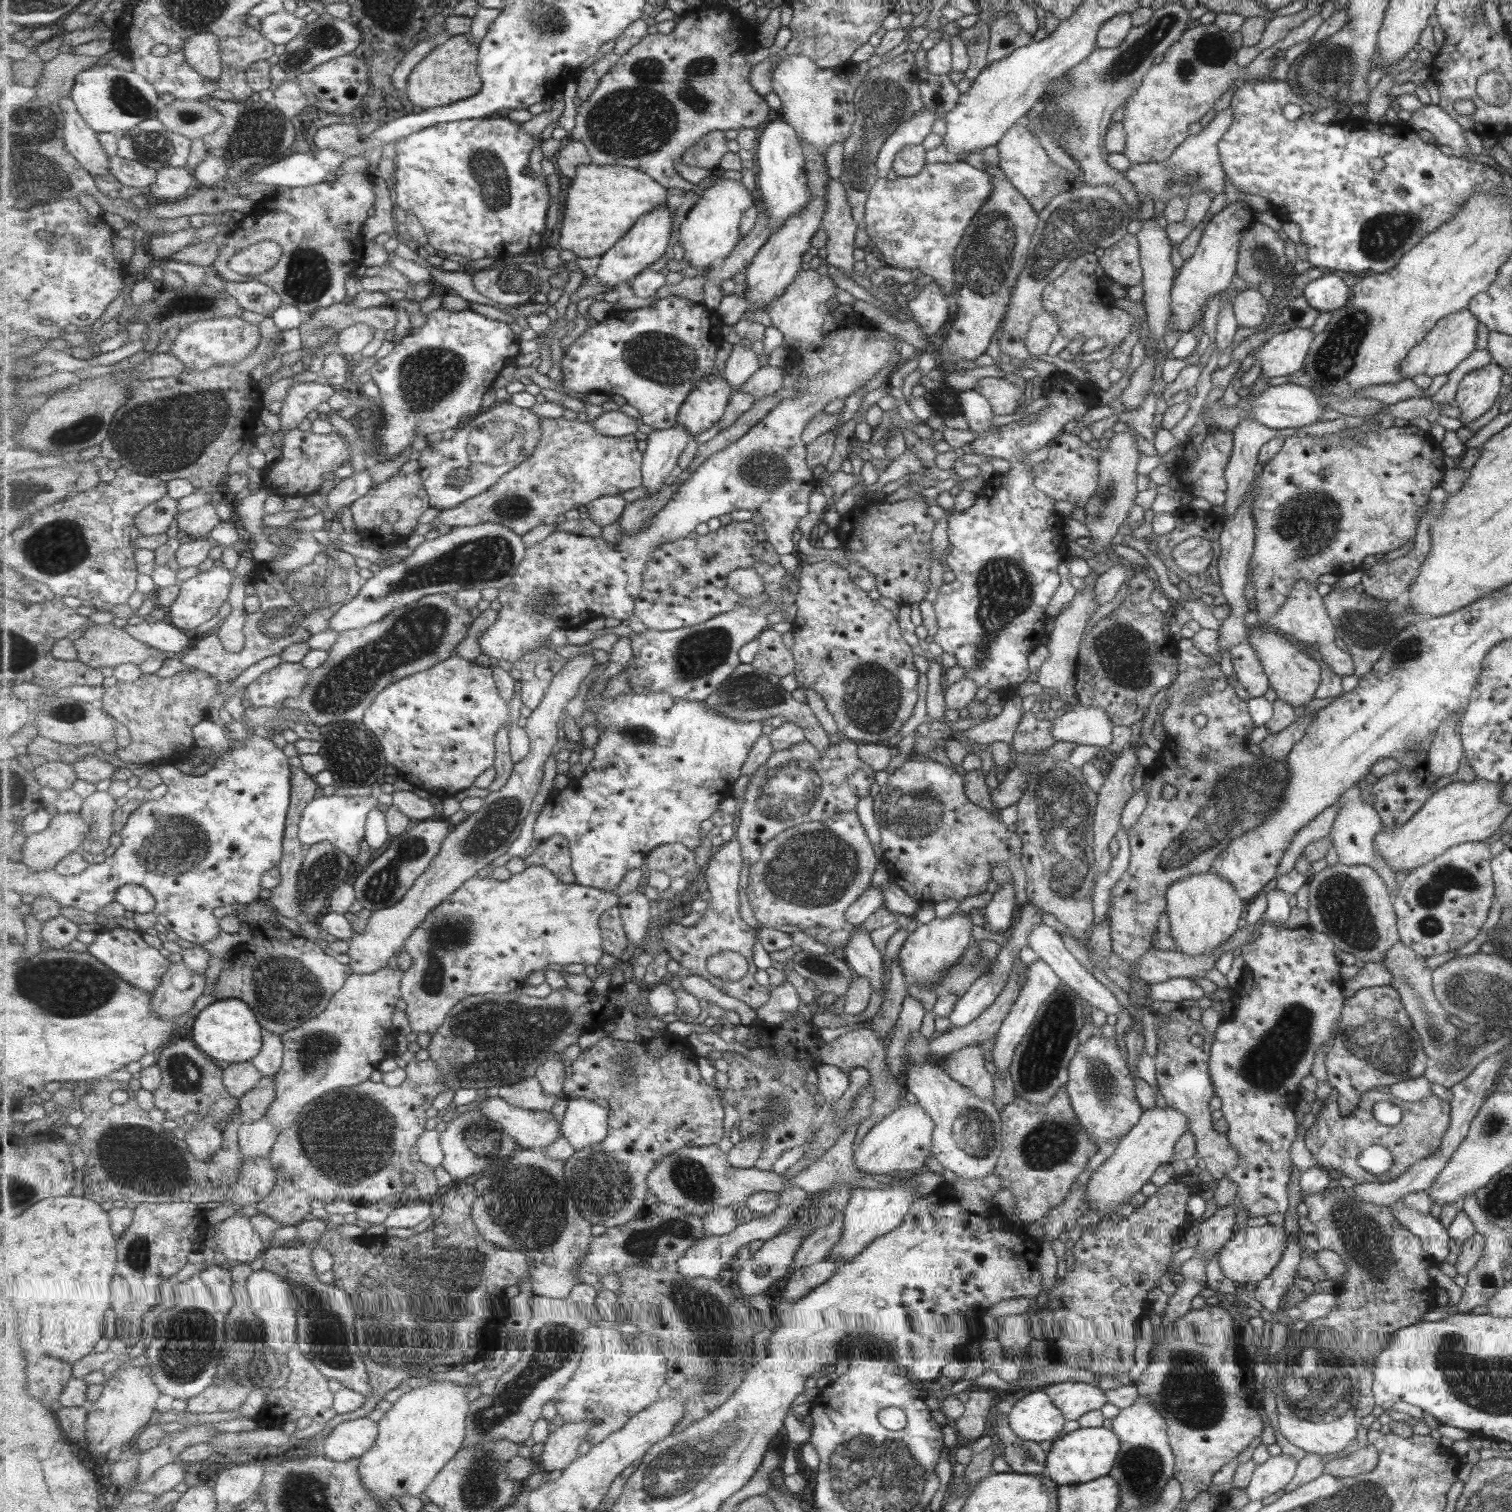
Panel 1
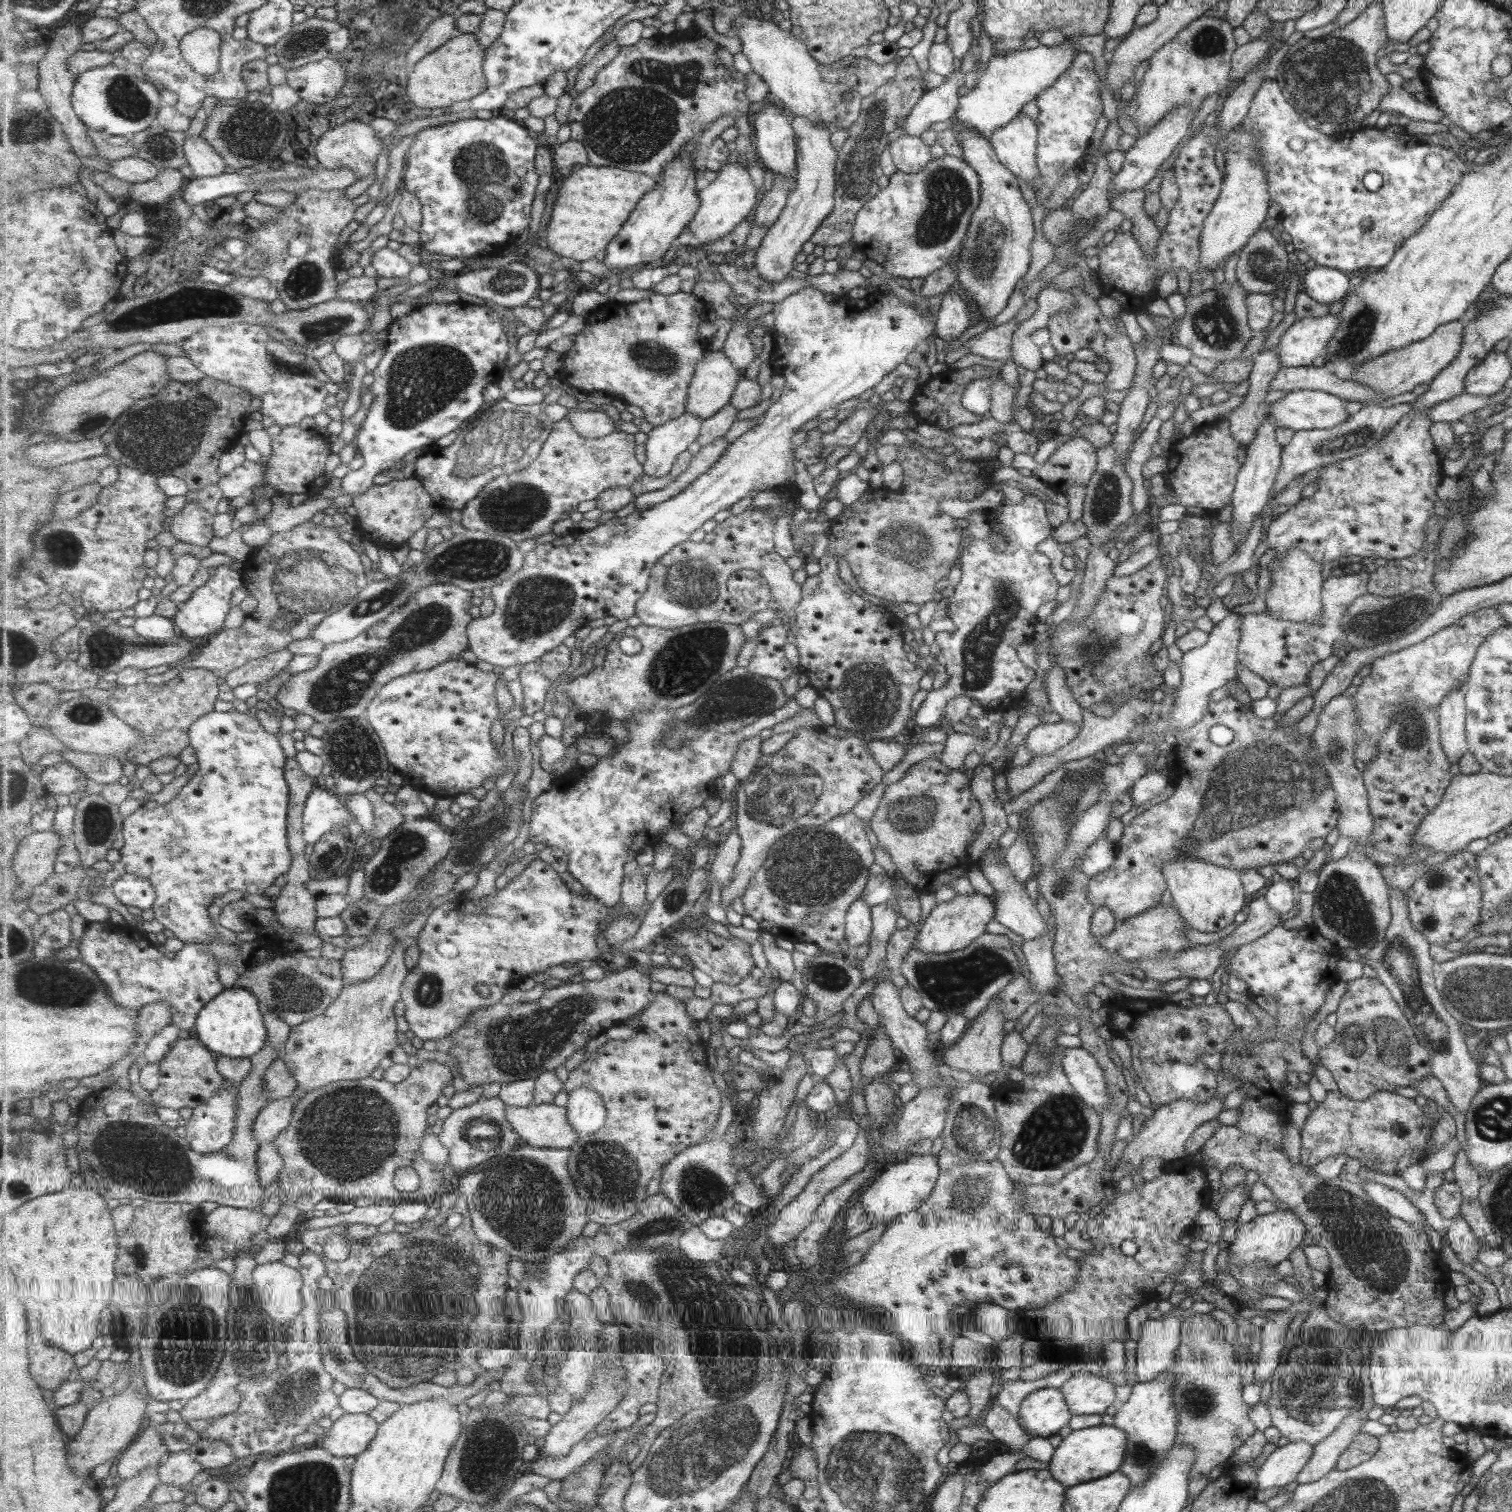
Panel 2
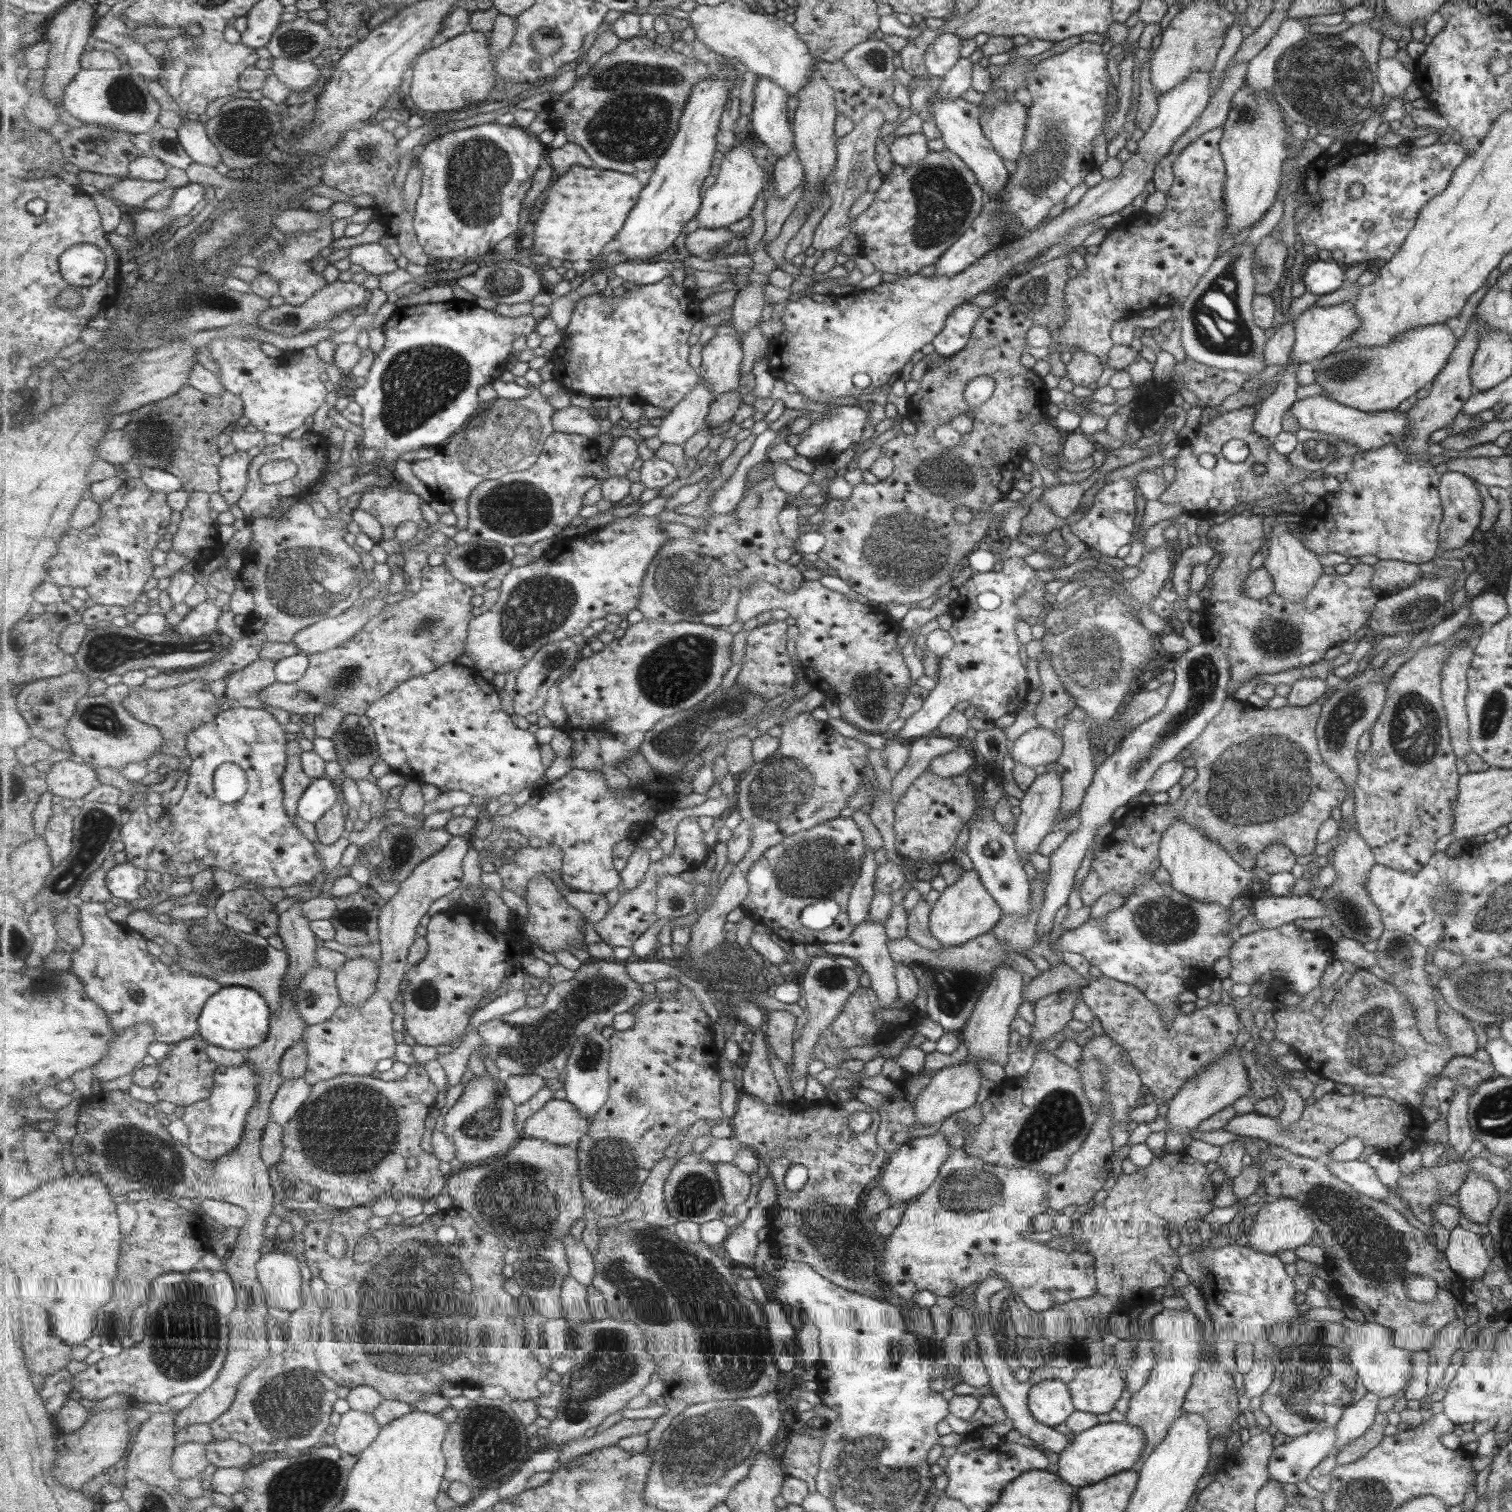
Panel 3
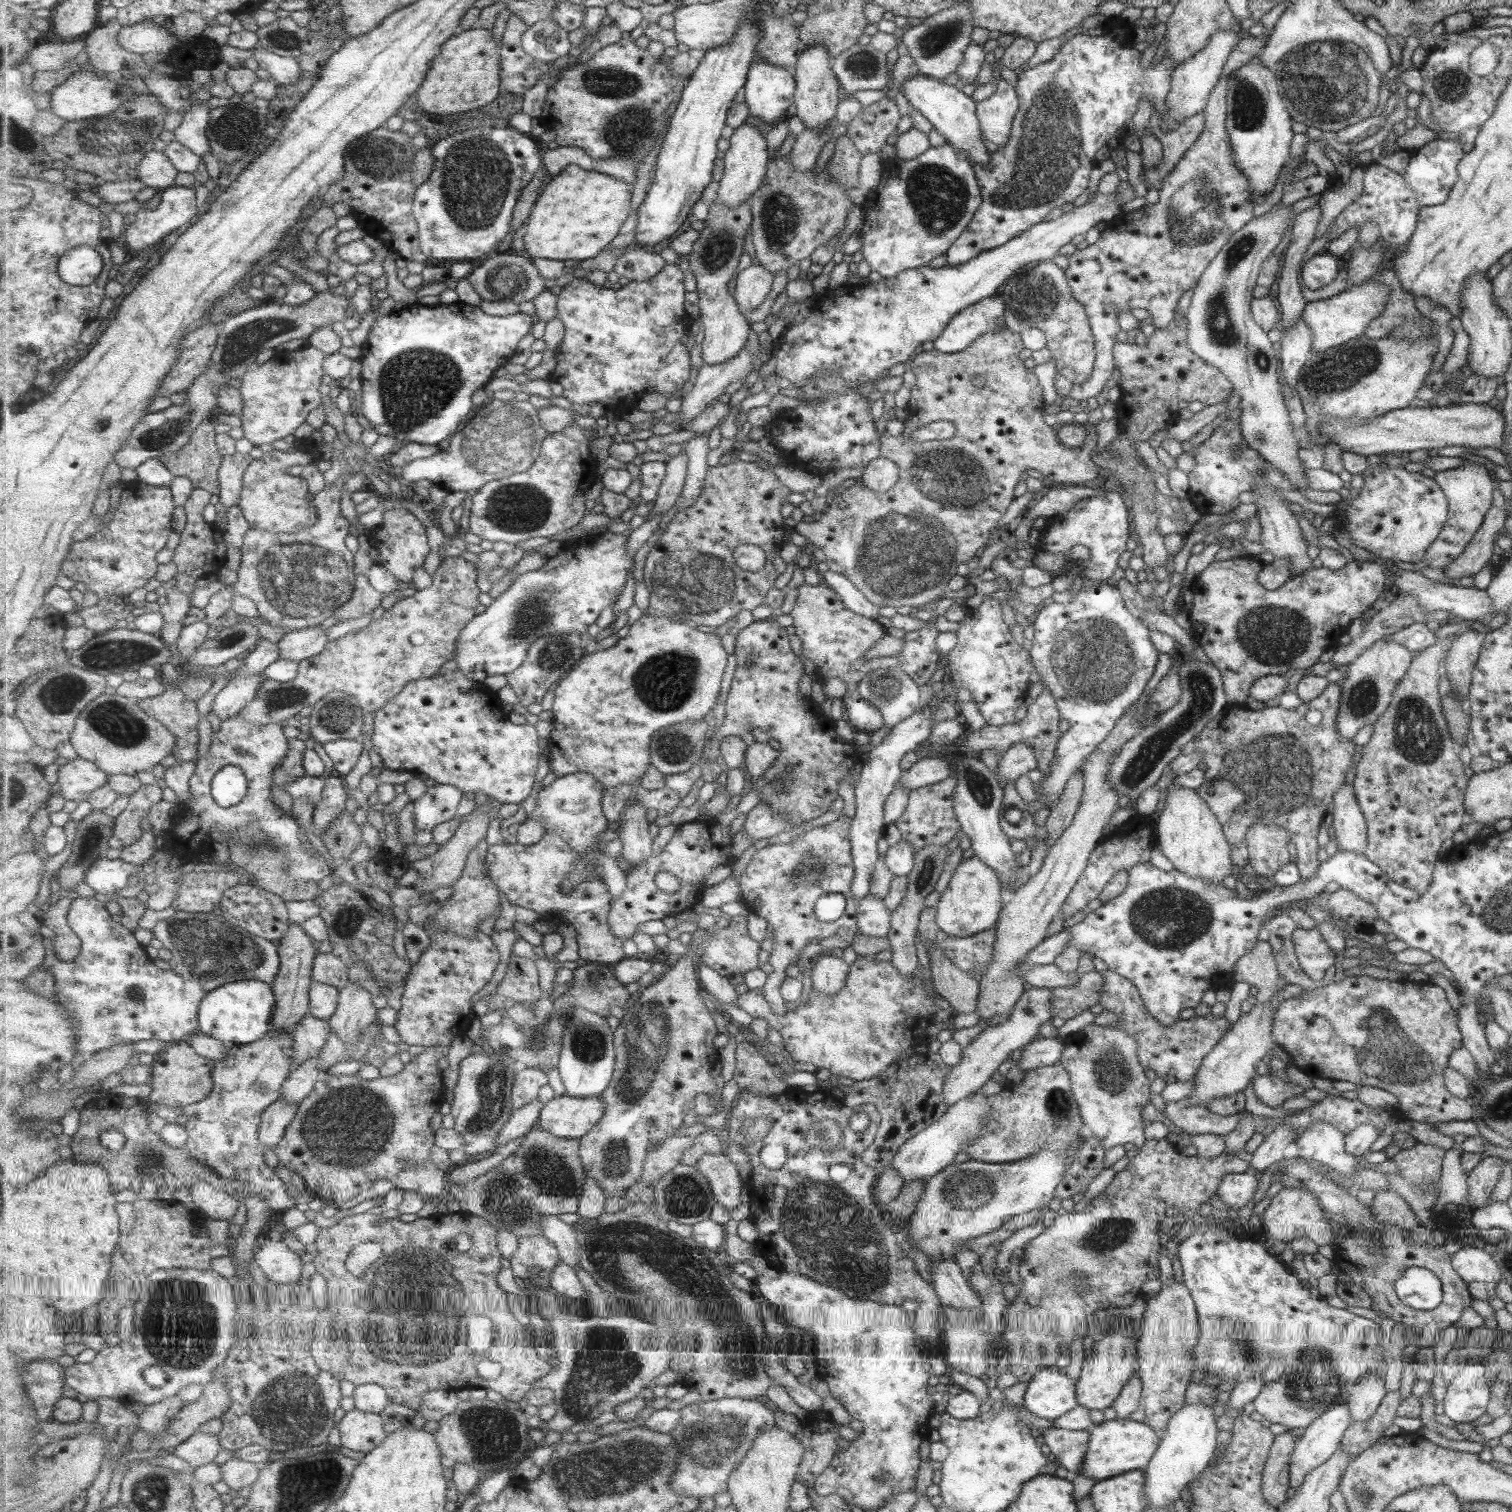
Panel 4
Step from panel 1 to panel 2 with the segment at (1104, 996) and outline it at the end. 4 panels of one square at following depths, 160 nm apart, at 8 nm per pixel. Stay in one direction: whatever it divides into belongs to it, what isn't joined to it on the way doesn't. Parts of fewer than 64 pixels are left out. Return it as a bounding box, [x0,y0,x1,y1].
[976,843,1046,941]

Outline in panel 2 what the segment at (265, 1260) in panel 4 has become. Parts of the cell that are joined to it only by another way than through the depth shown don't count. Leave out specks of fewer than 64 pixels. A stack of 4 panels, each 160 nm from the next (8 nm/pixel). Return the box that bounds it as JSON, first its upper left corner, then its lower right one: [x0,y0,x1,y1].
[253,1261,304,1329]

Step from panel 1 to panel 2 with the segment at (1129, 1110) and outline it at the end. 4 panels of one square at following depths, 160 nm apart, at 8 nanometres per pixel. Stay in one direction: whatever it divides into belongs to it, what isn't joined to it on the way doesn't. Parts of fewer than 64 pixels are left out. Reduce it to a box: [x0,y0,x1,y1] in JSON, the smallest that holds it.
[1060,1047,1110,1114]

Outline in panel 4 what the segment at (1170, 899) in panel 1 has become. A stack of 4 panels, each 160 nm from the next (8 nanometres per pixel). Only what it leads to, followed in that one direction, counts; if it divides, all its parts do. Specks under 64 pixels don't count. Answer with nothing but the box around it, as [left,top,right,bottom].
[1156,786,1237,884]

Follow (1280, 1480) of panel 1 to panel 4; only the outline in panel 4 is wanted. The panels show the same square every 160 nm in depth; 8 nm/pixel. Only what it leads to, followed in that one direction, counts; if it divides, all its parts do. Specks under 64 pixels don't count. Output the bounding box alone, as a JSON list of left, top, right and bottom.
[1288,1402,1350,1488]

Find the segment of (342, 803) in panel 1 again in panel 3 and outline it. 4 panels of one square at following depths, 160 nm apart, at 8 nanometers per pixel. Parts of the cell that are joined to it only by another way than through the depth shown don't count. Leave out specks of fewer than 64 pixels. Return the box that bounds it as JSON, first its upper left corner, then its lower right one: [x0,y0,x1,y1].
[298,778,341,825]

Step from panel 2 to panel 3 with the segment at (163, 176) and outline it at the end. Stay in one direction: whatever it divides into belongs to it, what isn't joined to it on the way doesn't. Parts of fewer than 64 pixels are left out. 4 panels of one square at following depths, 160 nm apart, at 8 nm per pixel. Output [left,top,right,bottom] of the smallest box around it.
[110,176,168,207]

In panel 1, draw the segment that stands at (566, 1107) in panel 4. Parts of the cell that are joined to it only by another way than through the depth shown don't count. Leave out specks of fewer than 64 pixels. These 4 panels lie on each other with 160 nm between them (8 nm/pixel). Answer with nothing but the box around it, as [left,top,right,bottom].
[477,1096,562,1149]

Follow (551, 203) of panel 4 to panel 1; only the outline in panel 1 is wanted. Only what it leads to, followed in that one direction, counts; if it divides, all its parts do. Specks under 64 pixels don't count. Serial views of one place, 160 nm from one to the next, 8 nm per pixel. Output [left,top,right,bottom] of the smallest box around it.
[559,164,670,258]

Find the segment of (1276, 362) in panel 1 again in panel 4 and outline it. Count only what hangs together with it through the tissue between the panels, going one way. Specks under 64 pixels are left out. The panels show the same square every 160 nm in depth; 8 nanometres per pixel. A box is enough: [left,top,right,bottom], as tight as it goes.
[1301,278,1389,352]

